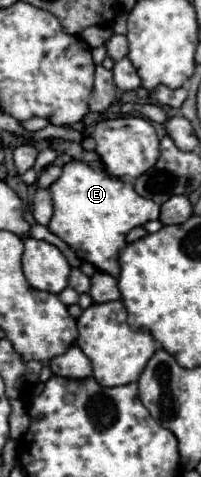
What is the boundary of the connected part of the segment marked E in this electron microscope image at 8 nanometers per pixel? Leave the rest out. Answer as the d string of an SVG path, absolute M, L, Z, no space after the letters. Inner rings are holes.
M70 161L62 167L62 175L50 185L54 215L48 229L58 235L80 261L92 263L98 271L118 277L118 251L126 245L130 229L158 219L160 205L152 199L142 199L130 181L110 177L104 171L94 171L82 161Z

